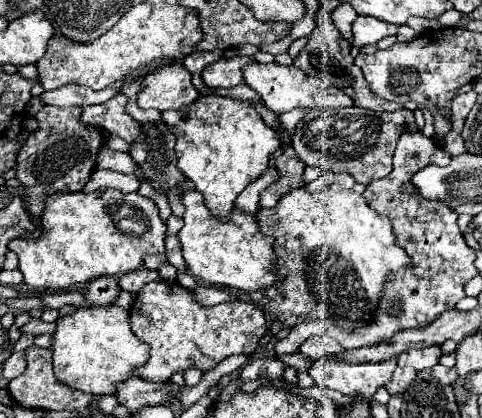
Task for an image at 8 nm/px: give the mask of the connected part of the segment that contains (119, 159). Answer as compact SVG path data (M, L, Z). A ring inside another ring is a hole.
M105 145L103 149L99 149L97 169L113 169L113 171L119 171L119 173L125 173L125 175L135 175L137 163L127 153L113 151L111 147Z

